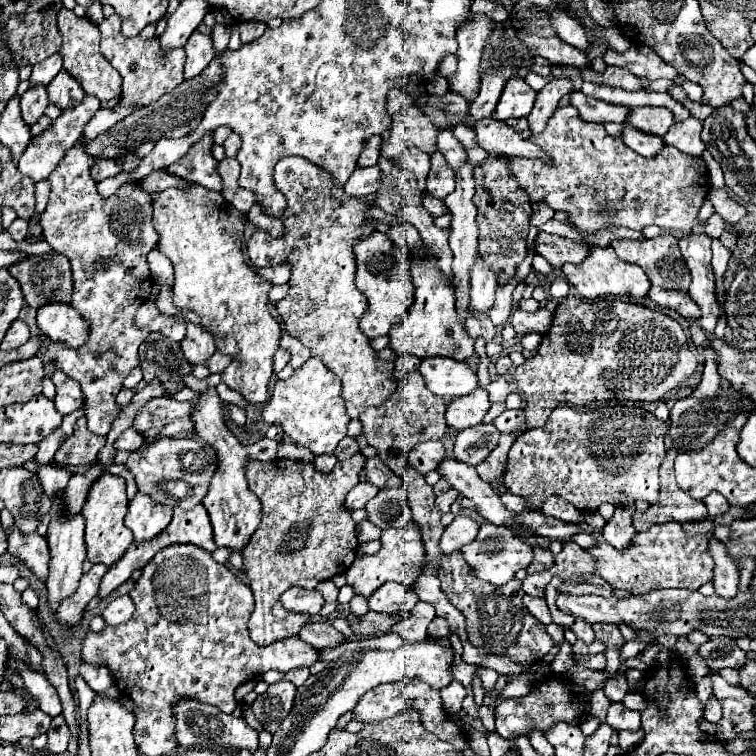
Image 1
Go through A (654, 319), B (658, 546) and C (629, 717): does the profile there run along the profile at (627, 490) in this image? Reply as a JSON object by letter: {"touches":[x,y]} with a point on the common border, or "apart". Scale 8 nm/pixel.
{"A":{"touches":[548,416]},"B":"apart","C":"apart"}

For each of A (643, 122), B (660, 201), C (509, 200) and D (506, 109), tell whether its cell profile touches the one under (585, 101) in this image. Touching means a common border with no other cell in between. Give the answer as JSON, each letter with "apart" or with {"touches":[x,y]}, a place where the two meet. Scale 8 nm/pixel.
{"A":{"touches":[628,115]},"B":{"touches":[582,118]},"C":"apart","D":"apart"}

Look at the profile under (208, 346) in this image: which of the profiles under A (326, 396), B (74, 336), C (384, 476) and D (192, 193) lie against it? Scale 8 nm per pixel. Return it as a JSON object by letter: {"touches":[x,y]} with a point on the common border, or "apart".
{"A":"apart","B":"apart","C":"apart","D":{"touches":[213,337]}}

